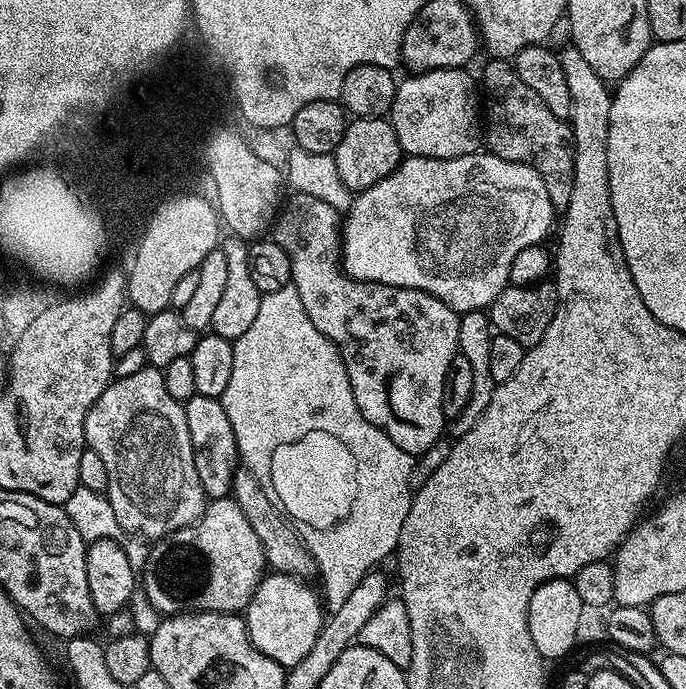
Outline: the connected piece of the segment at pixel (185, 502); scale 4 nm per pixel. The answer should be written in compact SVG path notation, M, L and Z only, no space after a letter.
M149 366L138 370L138 374L113 379L98 402L90 406L84 423L85 445L94 449L102 457L102 462L106 462L106 495L114 510L114 518L118 518L125 533L132 532L128 534L135 534L145 541L148 539L148 542L158 541L194 523L206 507L204 487L194 466L192 435L186 422L184 405L172 397L163 374L159 367Z

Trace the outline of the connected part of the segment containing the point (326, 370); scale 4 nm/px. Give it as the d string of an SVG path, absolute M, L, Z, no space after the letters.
M289 286L263 293L258 306L258 318L254 318L246 334L234 341L232 349L234 371L226 386L228 400L240 400L240 396L244 396L240 388L244 388L244 384L252 384L252 388L256 388L256 392L252 392L252 400L260 400L260 404L252 404L252 412L260 412L264 404L272 404L272 408L276 408L276 404L292 404L292 412L304 412L300 420L312 428L312 432L304 432L304 440L296 440L296 444L288 444L288 448L280 448L280 452L276 452L276 460L280 460L280 476L276 476L276 480L280 480L280 492L288 492L288 496L300 496L300 488L296 488L296 484L300 484L300 476L296 476L292 468L284 472L284 464L288 464L284 456L296 456L296 448L308 448L308 452L312 452L312 460L316 460L316 492L312 492L312 500L284 500L279 507L293 525L317 538L316 543L309 544L308 549L318 561L319 575L324 575L322 596L329 613L339 610L365 574L383 565L380 563L387 556L389 559L400 544L402 522L406 522L406 514L410 514L414 495L414 458L378 426L371 424L362 410L358 410L358 402L354 402L354 390L350 390L346 366L338 350L323 336L318 326L310 322L310 314L306 314L306 306L302 306L302 298L298 298L296 288Z

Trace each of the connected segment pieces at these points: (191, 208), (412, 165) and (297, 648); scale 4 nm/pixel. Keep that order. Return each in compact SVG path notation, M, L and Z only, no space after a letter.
M176 194L165 199L160 209L152 216L140 245L132 268L127 269L127 299L131 307L153 314L167 309L172 302L174 286L182 274L197 271L206 254L217 251L221 243L222 220L211 199L203 200L200 194Z
M479 150L474 153L466 154L462 157L454 157L452 159L444 159L442 157L422 157L411 156L401 159L400 165L390 173L386 178L382 178L374 186L364 189L362 192L355 193L352 204L346 209L346 215L342 220L342 267L353 280L367 280L369 284L385 284L386 286L398 286L399 288L413 288L414 290L422 290L426 294L430 294L434 298L438 298L442 302L446 302L446 306L450 306L458 314L465 312L479 312L487 309L502 294L502 290L509 287L510 277L512 275L512 267L514 266L514 258L518 258L518 254L529 251L533 246L540 246L544 239L548 236L548 231L552 228L552 215L554 209L550 200L550 194L546 190L546 182L542 182L542 178L538 174L538 170L530 164L519 164L518 162L510 162L492 155L487 150Z
M285 572L265 575L246 609L248 636L252 639L252 645L262 650L262 654L274 658L274 662L278 662L286 670L293 668L298 662L302 662L302 658L306 658L306 654L310 654L326 619L317 589L315 592L304 584L307 583L301 577L288 576Z

